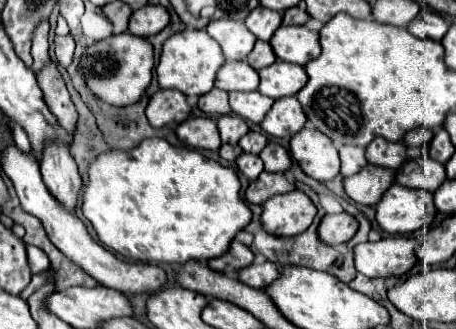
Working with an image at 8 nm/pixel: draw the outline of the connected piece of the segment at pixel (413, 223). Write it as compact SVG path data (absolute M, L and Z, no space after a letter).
M391 185L383 199L377 203L377 223L391 235L403 235L423 229L435 219L433 195L421 189L407 189Z

